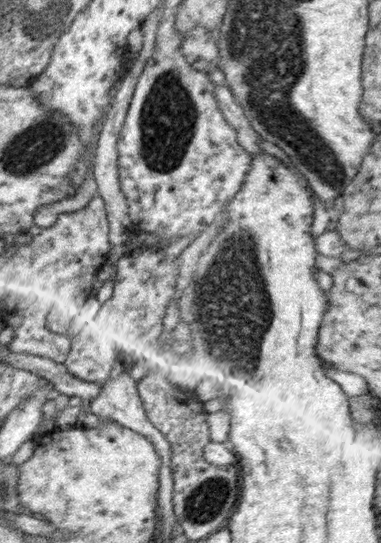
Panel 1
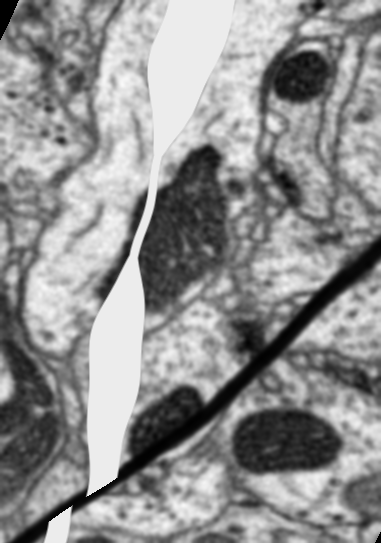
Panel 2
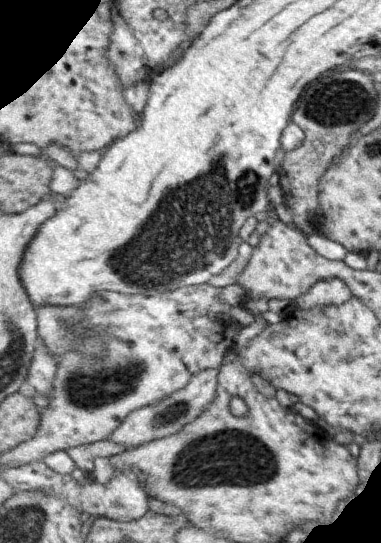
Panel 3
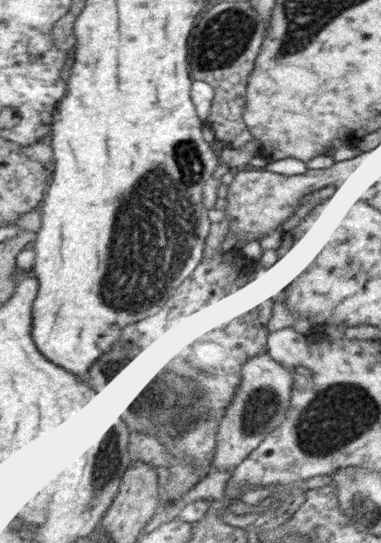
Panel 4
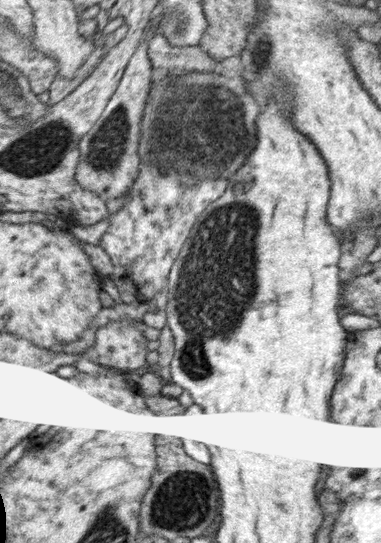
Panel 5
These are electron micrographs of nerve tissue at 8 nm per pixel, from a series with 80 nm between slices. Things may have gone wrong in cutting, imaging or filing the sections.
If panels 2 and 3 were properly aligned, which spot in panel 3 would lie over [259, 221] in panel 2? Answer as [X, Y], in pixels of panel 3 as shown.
[254, 226]

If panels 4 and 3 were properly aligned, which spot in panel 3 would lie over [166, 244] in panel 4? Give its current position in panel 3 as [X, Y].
[198, 250]

